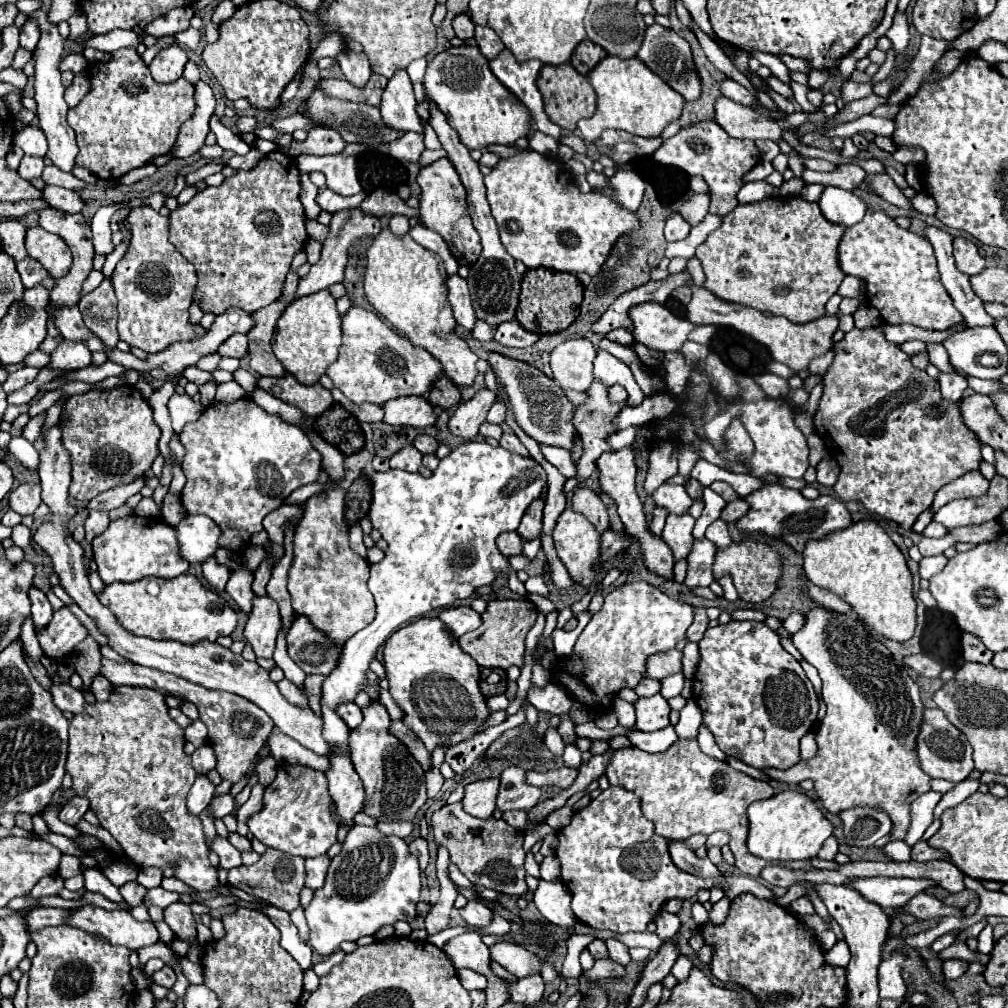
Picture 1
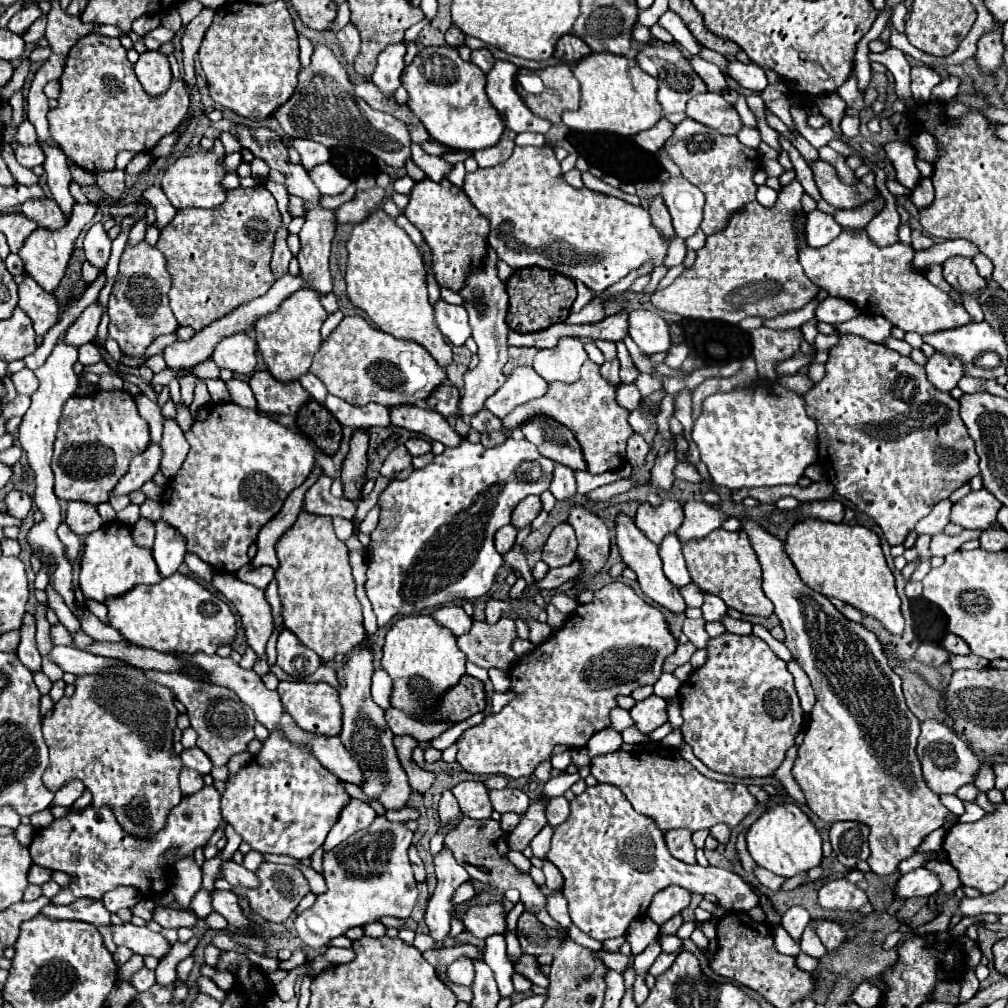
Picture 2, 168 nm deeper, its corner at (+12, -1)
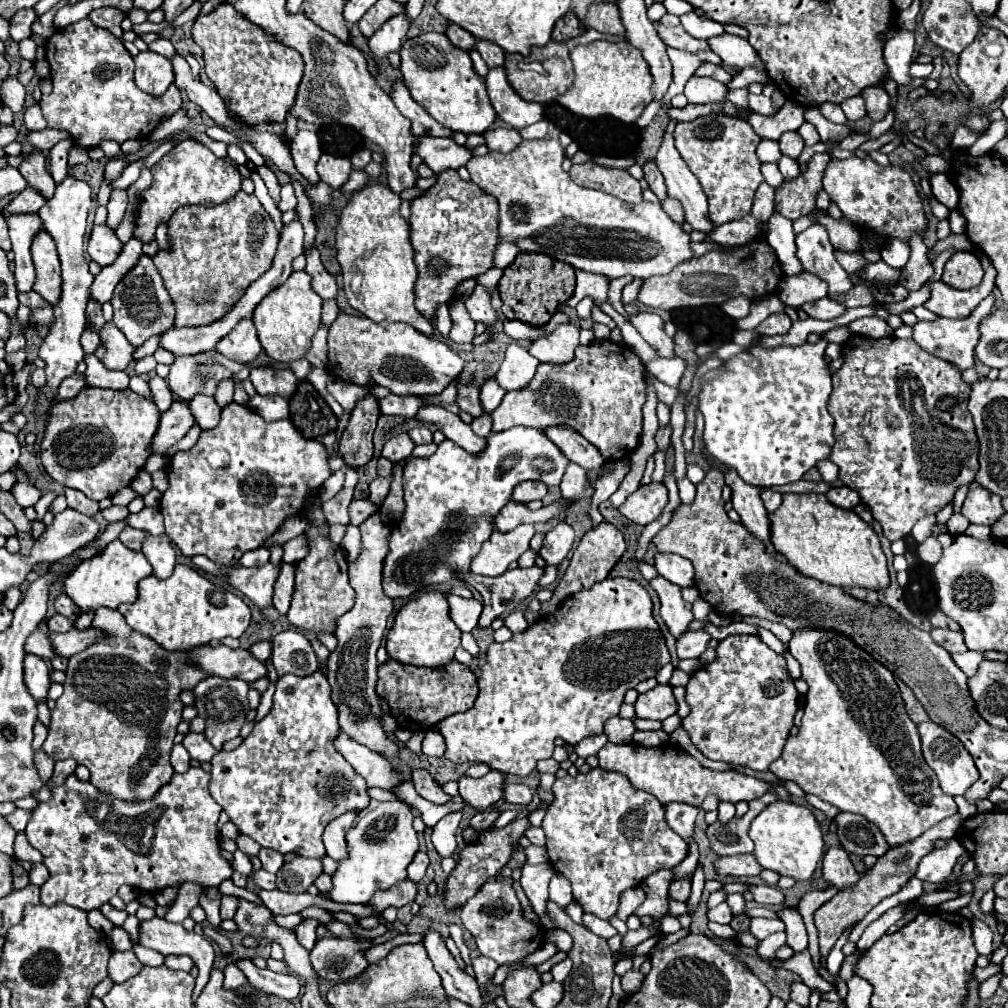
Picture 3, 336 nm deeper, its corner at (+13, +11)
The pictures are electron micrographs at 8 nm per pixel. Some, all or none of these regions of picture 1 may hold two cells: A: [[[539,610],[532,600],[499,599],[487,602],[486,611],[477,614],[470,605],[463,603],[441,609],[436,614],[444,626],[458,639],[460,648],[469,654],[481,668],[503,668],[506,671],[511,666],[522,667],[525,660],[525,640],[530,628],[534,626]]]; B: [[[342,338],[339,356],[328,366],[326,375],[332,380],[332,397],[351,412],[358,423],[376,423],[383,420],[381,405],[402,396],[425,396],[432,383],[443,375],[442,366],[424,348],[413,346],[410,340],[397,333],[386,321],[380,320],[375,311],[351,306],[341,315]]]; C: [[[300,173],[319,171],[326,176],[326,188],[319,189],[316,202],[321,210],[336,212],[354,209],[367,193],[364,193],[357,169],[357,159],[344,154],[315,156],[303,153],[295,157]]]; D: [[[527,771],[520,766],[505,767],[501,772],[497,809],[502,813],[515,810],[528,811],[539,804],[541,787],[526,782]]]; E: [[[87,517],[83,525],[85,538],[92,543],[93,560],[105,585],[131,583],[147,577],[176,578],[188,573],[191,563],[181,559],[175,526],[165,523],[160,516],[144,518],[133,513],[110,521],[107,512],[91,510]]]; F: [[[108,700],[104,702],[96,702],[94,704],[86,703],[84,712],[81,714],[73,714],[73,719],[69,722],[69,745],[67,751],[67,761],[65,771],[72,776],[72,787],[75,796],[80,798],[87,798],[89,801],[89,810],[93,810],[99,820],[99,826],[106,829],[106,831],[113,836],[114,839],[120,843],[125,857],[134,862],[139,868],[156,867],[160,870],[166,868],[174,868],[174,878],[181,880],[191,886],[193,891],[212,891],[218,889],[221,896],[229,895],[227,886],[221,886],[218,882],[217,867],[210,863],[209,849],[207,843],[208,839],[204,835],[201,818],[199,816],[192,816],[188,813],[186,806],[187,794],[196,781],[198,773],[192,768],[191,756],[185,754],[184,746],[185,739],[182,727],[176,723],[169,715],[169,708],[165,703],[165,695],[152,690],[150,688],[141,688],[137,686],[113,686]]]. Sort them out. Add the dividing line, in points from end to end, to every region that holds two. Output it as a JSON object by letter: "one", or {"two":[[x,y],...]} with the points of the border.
{"A":{"two":[[481,615],[480,622],[474,629],[456,638]]},"B":{"two":[[333,387],[337,387],[356,403],[373,402],[380,405]]},"C":{"two":[[327,187],[341,195],[352,195],[362,191]]},"D":"one","E":{"two":[[110,521],[107,528],[92,542]]},"F":"one"}

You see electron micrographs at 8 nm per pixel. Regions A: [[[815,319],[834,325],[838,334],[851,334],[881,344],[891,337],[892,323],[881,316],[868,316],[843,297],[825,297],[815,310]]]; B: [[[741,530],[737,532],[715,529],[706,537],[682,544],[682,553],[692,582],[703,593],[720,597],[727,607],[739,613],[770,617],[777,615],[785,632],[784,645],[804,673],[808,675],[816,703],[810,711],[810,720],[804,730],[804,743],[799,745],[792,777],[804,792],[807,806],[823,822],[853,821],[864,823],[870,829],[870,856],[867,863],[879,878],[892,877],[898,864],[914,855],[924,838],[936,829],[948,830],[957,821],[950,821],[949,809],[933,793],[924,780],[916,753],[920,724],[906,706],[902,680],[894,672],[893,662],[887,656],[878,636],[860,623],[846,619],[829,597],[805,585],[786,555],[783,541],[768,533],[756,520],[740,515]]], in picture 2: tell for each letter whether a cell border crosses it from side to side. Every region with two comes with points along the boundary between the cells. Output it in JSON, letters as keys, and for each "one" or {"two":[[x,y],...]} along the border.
{"A":{"two":[[861,312],[844,322],[834,325]]},"B":{"two":[[741,530],[745,532],[757,558],[762,578],[761,589],[772,603],[775,613]]}}

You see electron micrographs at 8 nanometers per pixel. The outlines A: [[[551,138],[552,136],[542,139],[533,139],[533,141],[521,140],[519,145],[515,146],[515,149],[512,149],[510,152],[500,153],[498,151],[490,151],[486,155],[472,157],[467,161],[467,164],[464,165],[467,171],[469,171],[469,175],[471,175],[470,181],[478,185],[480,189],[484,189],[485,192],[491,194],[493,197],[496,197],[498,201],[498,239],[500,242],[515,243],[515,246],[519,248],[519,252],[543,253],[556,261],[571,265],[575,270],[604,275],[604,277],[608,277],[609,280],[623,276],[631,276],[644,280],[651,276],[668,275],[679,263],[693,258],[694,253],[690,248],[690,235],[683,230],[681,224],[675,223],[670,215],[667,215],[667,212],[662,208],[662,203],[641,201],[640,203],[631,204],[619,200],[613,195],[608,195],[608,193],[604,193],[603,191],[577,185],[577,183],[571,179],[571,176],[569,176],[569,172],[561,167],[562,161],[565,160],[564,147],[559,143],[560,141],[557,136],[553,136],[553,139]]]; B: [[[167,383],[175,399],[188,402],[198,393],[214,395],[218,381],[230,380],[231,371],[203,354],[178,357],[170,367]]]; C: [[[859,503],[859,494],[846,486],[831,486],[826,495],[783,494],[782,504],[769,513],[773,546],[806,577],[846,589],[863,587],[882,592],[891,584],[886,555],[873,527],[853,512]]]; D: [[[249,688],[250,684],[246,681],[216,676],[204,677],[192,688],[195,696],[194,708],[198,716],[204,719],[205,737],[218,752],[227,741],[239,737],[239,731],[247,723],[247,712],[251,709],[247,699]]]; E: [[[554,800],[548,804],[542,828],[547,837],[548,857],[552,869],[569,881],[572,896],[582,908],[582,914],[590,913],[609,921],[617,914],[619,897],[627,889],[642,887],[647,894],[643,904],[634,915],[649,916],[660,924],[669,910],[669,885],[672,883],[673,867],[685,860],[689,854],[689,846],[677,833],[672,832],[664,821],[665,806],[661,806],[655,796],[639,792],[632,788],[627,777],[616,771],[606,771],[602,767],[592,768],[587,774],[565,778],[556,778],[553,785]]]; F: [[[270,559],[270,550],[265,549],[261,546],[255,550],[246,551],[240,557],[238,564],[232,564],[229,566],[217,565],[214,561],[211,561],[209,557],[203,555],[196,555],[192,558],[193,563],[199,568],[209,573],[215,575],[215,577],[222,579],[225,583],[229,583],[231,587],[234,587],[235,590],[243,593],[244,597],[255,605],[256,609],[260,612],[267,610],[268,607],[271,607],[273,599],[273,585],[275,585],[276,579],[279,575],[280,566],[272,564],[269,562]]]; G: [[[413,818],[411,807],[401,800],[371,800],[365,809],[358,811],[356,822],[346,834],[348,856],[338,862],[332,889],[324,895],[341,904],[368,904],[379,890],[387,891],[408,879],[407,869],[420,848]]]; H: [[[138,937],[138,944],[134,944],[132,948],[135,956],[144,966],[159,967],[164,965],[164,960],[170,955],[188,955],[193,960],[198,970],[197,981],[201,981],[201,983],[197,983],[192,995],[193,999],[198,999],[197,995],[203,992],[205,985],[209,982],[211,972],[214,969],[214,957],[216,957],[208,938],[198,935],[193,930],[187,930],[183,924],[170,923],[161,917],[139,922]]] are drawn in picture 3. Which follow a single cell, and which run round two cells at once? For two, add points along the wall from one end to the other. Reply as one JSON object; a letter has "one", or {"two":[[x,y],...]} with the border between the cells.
{"A":"one","B":"one","C":{"two":[[826,495],[833,504],[851,510]]},"D":"one","E":{"two":[[669,869],[661,868],[656,870],[640,886]]},"F":{"two":[[268,562],[261,566],[249,567],[238,564]]},"G":"one","H":{"two":[[138,944],[152,948],[166,957]]}}

